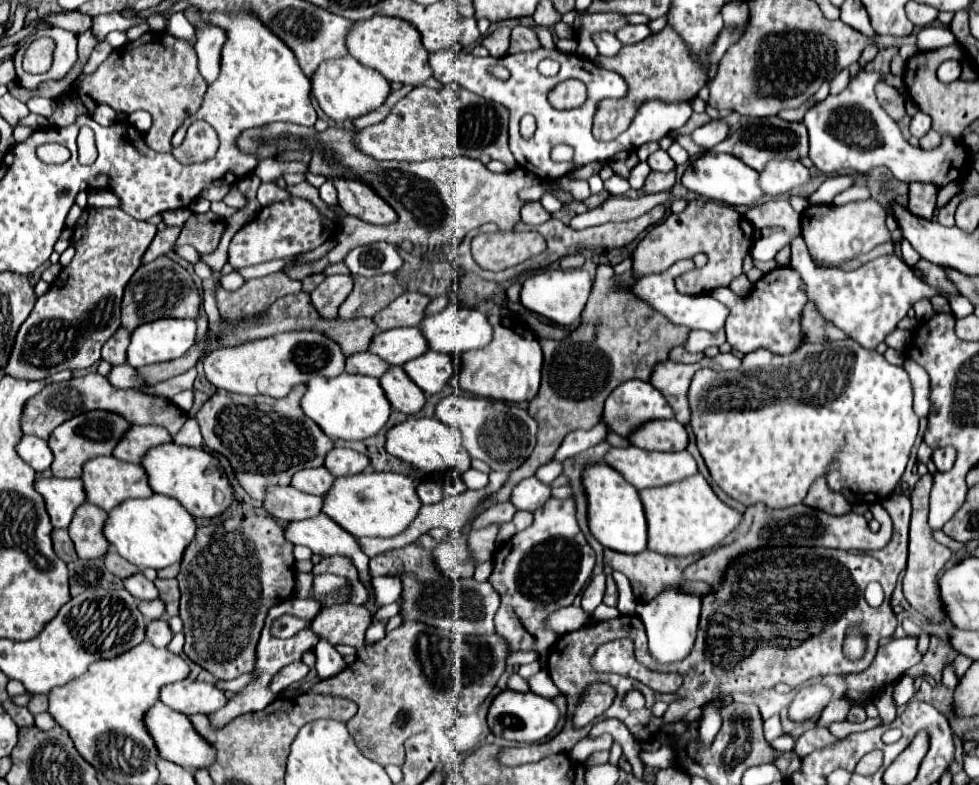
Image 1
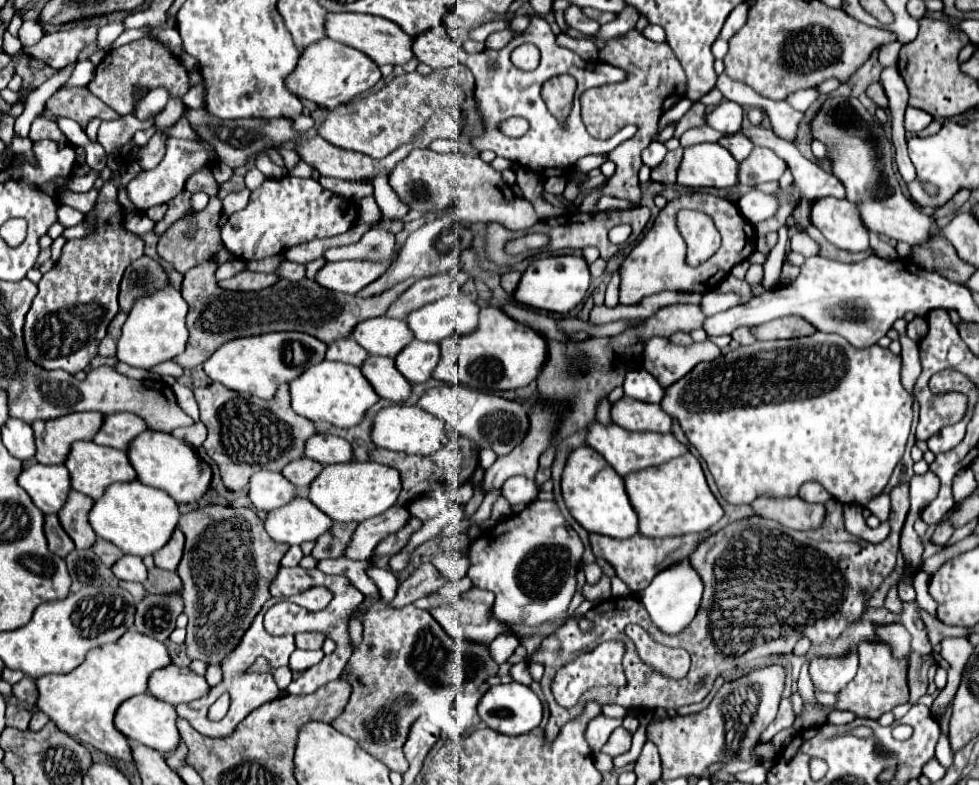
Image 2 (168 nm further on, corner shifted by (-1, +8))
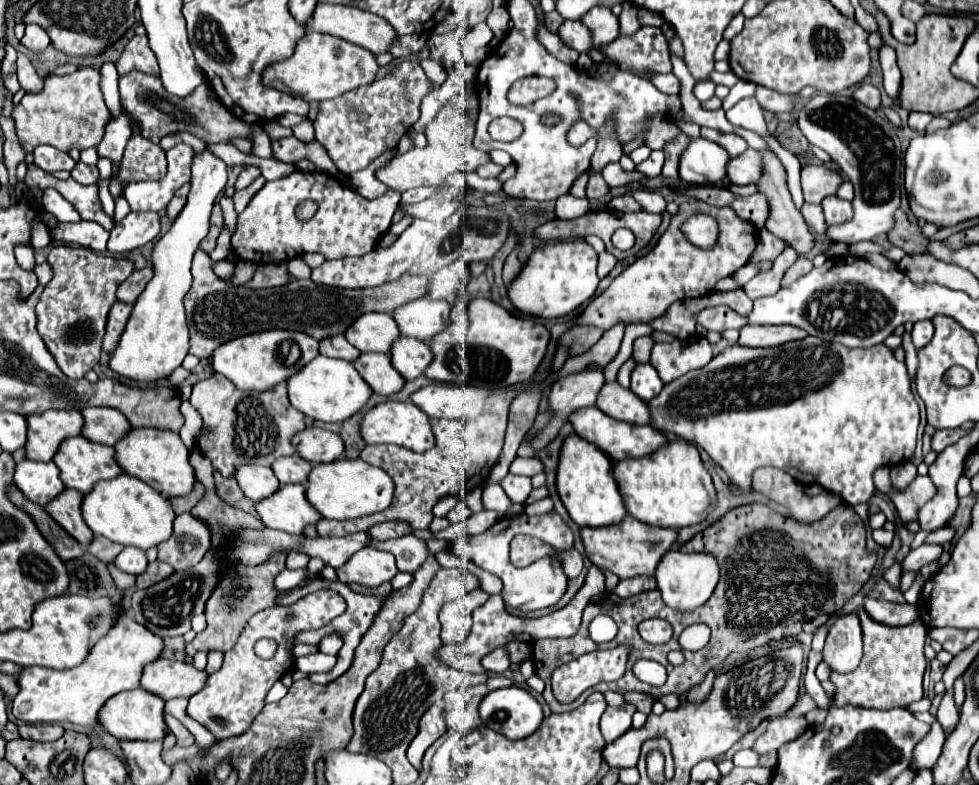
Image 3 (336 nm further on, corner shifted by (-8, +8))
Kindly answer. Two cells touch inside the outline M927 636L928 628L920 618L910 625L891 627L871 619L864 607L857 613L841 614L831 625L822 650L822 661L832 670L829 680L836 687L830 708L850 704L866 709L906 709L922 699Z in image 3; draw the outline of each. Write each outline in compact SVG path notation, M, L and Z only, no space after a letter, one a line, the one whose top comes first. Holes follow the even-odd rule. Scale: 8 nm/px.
M859 607L857 615L862 628L862 661L849 673L831 671L829 680L834 683L836 693L830 708L842 708L850 704L866 709L906 709L908 705L922 699L923 675L928 665L924 655L928 628L920 618L905 626L883 625L871 619L864 607Z
M844 613L835 619L835 623L831 625L828 635L826 636L822 652L822 661L828 663L832 671L849 673L859 666L859 663L862 661L863 643L862 628L857 613Z

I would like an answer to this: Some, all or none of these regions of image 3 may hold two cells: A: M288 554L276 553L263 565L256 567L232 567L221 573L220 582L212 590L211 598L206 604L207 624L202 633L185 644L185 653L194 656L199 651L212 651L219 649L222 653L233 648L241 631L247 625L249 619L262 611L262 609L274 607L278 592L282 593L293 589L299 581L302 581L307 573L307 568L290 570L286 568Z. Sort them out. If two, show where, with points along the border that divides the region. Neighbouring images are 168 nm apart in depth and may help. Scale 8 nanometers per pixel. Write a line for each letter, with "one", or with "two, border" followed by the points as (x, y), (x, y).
A: two, border (286, 568), (273, 580), (273, 588), (277, 592)

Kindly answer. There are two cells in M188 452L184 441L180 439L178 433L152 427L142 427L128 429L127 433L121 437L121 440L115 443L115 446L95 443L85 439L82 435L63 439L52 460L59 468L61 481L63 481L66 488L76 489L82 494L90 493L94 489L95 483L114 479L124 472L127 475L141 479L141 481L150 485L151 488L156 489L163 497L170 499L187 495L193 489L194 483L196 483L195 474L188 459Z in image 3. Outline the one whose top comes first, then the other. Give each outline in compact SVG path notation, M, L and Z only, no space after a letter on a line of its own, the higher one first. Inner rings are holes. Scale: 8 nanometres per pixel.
M152 427L130 428L113 446L115 463L127 473L141 479L163 497L187 495L196 483L195 474L188 459L188 450L178 433Z
M82 435L63 439L52 460L59 468L61 481L66 488L76 489L82 494L90 493L95 483L114 479L124 472L115 463L113 446L95 443Z

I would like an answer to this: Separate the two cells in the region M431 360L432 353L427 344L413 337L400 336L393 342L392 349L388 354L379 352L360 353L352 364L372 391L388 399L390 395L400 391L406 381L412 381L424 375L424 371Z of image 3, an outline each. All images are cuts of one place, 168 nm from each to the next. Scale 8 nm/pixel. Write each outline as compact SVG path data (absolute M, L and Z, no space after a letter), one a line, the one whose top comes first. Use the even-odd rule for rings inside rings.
M400 336L393 342L388 355L393 367L406 381L424 375L425 369L432 360L431 349L427 344L419 339L405 336Z
M360 353L352 364L372 391L385 399L400 391L406 383L406 379L399 375L391 364L390 355L386 353Z

